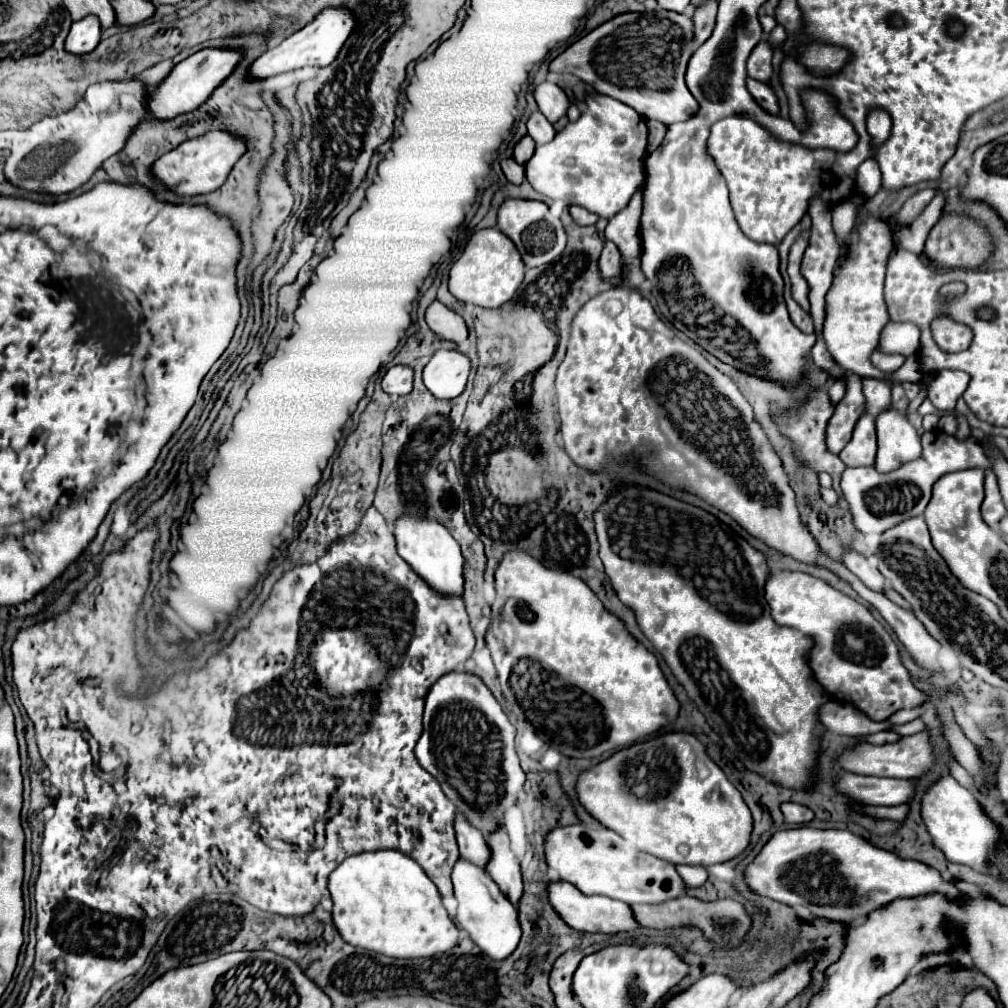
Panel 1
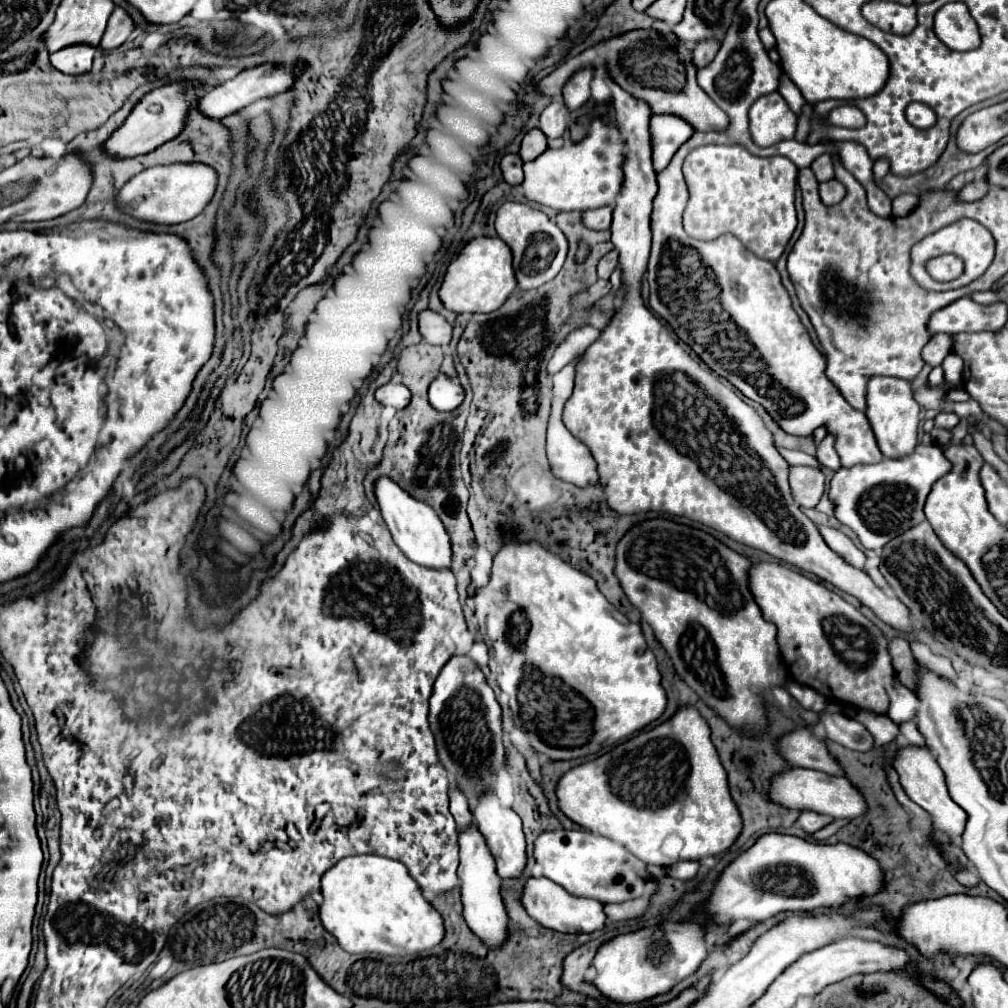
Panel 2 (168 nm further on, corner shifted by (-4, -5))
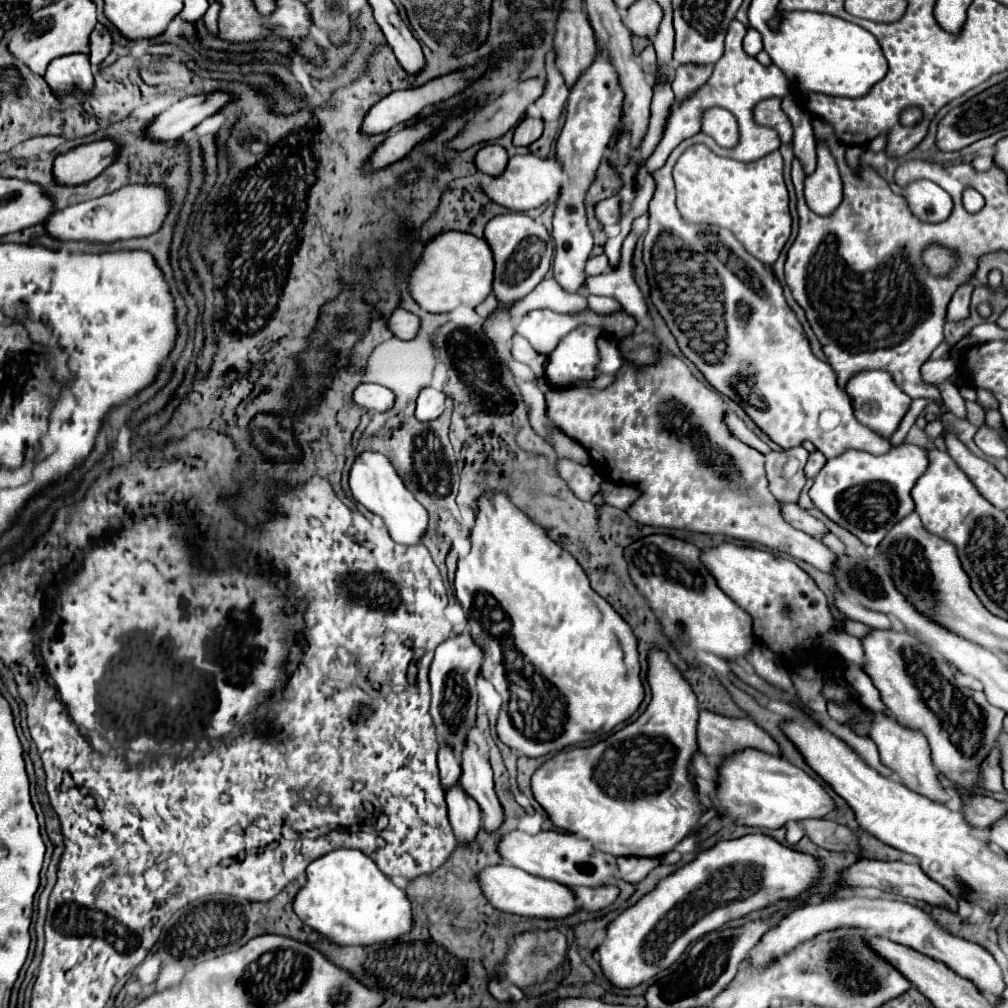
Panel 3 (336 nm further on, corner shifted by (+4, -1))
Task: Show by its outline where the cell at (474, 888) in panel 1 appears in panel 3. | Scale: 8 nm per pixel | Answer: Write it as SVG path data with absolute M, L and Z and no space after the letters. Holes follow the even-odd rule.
M459 783L445 791L447 807L449 807L449 821L453 833L459 843L475 839L481 827L481 809L473 797L469 797Z

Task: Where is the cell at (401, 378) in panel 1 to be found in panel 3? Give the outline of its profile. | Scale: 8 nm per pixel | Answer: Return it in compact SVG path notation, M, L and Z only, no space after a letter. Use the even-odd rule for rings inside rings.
M361 383L355 393L353 399L359 407L365 407L367 411L387 411L393 407L395 395L383 387L383 385L371 385L371 383Z

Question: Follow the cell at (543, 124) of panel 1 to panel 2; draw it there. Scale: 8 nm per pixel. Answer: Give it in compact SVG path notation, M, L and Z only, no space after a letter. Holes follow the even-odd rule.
M553 99L541 113L541 119L539 119L539 129L545 133L545 137L549 139L557 139L557 137L563 137L565 133L565 127L567 127L567 107L561 99Z

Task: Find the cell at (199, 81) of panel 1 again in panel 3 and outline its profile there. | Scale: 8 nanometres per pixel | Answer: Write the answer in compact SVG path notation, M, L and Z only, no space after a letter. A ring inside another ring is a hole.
M109 139L75 147L55 159L53 179L67 187L87 183L111 165L111 159L115 159L115 143Z

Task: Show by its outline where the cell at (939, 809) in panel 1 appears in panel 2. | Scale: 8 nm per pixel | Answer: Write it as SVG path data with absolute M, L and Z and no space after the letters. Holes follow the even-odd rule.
M905 747L899 751L899 757L895 759L895 769L899 773L899 781L909 795L911 801L921 805L933 819L933 829L943 831L951 843L959 843L961 835L965 831L967 823L967 813L951 799L947 783L945 783L945 773L941 771L939 763L927 749L917 749L917 747Z

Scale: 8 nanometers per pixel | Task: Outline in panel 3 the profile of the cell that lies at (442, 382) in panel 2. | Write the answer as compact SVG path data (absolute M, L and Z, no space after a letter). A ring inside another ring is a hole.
M427 387L427 389L423 389L419 393L415 417L419 421L423 421L423 423L433 421L433 419L439 419L439 415L443 413L443 407L445 407L445 395L439 389Z

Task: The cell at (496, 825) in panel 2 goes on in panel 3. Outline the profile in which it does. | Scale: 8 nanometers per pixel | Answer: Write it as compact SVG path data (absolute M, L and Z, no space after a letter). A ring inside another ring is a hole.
M465 741L463 753L461 753L461 777L459 783L467 795L471 795L481 811L485 813L485 829L495 831L499 829L503 821L503 809L501 803L493 791L493 771L489 761L479 753L479 747L473 741Z

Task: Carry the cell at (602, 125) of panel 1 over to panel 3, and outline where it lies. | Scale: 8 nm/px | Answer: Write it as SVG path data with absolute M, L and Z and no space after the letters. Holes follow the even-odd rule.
M531 153L525 155L513 155L507 163L507 169L497 175L497 177L487 177L481 183L481 191L497 205L509 209L509 211L529 211L535 209L547 201L553 201L559 193L559 179L561 179L561 171L559 171L559 163L555 163L555 159L541 159L535 157Z

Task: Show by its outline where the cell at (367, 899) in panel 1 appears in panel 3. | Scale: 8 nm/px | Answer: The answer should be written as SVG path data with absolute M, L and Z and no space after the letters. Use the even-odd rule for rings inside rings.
M355 849L331 851L307 867L307 883L299 889L293 901L293 911L297 917L313 927L315 931L335 939L343 945L363 945L363 943L383 943L383 939L397 939L399 935L411 931L411 903L403 889L395 887L375 865L375 861Z

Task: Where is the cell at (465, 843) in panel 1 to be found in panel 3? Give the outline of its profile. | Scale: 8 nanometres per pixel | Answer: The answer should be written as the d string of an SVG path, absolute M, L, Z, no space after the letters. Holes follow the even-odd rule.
M445 743L439 747L439 771L441 771L441 785L447 789L459 781L461 767L453 755L453 749Z

